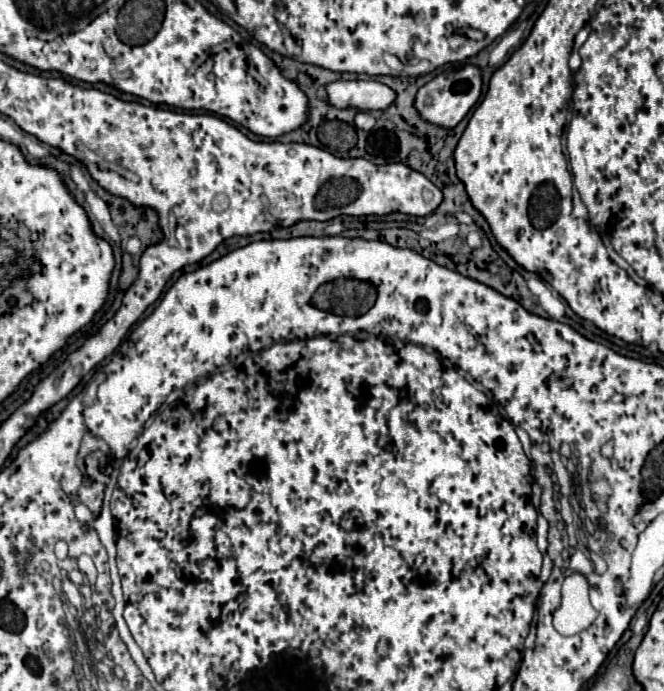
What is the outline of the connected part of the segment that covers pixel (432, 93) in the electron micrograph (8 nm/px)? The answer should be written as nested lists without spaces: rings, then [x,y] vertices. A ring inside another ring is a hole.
[[[462,65],[460,69],[454,69],[450,73],[444,71],[436,75],[432,81],[428,81],[426,85],[422,85],[414,97],[414,109],[424,121],[444,129],[452,129],[468,115],[468,111],[480,99],[480,91],[482,91],[480,69],[474,65]]]

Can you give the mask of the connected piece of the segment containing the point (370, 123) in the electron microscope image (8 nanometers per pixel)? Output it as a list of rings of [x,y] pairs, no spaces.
[[[360,111],[360,113],[354,118],[355,127],[358,127],[358,129],[364,129],[366,132],[372,131],[375,124],[376,119],[374,119],[370,113],[364,113],[364,111]]]

